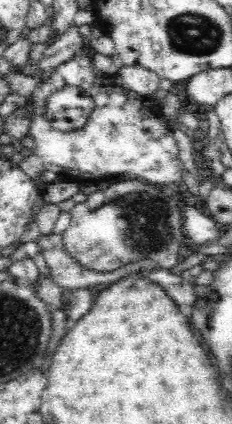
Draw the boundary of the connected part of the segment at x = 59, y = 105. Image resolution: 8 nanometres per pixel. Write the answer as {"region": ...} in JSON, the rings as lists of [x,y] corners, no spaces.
{"region":[[[68,85],[49,94],[45,115],[54,130],[71,132],[84,128],[94,108],[85,90]]]}

